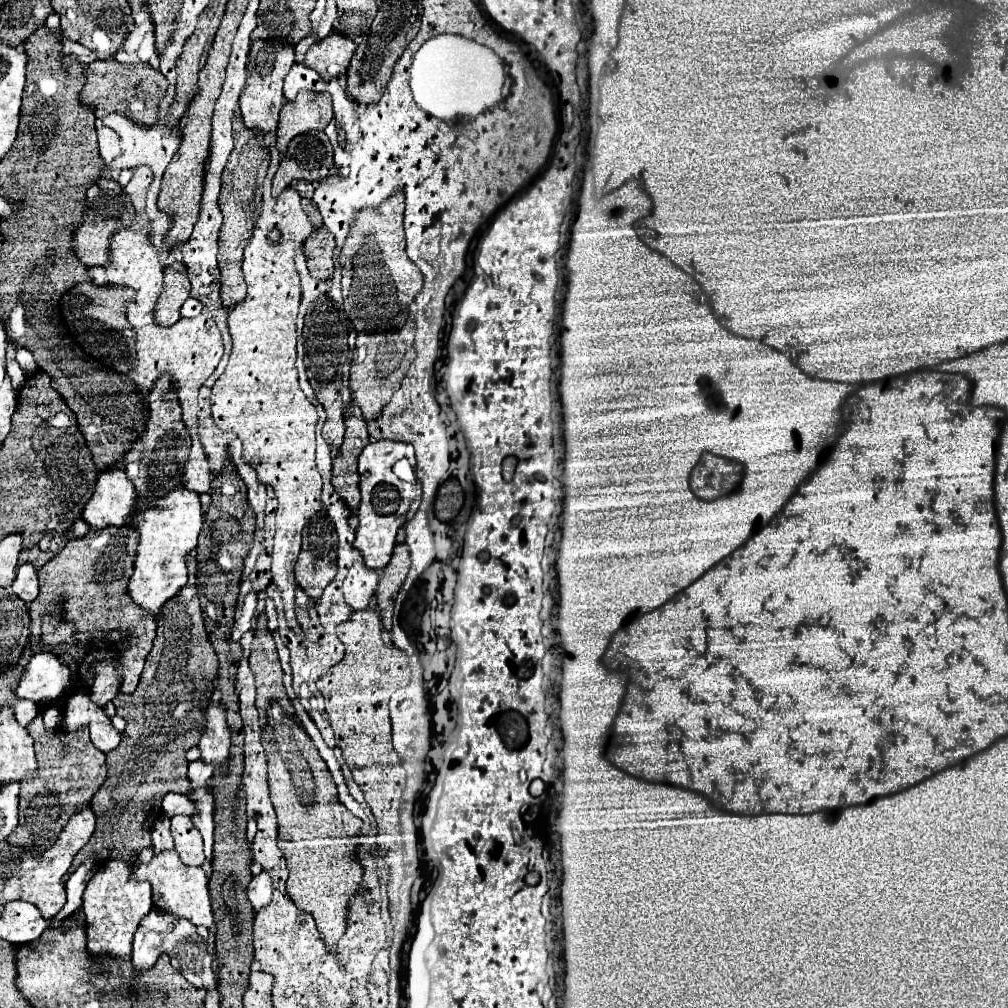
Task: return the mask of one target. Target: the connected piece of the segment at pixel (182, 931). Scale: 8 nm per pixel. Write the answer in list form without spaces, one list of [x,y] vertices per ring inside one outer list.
[[[152,910],[142,922],[140,928],[134,936],[134,946],[132,946],[132,966],[134,966],[134,976],[150,970],[158,956],[166,953],[169,955],[174,968],[182,968],[184,978],[196,986],[204,988],[210,992],[210,988],[216,988],[214,984],[214,972],[212,972],[212,956],[206,950],[206,942],[196,934],[196,926],[190,924],[188,920],[180,920],[168,912],[162,910]]]

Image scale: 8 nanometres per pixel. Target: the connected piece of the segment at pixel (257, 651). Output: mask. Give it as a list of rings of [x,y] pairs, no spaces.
[[[266,614],[258,616],[254,632],[250,670],[256,680],[256,702],[272,702],[272,696],[286,696],[282,686],[282,666],[278,660],[274,638],[266,626]]]

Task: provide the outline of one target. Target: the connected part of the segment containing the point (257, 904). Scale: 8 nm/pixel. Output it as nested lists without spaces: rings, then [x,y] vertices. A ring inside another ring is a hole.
[[[266,872],[258,874],[252,878],[250,882],[250,888],[248,888],[248,898],[252,902],[252,908],[254,912],[262,910],[264,906],[270,904],[270,898],[272,898],[272,880]]]

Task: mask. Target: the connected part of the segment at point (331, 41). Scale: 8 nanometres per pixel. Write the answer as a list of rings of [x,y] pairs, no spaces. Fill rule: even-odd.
[[[332,32],[318,40],[306,54],[304,64],[314,68],[322,80],[336,80],[348,70],[350,56],[354,54],[354,40]]]

